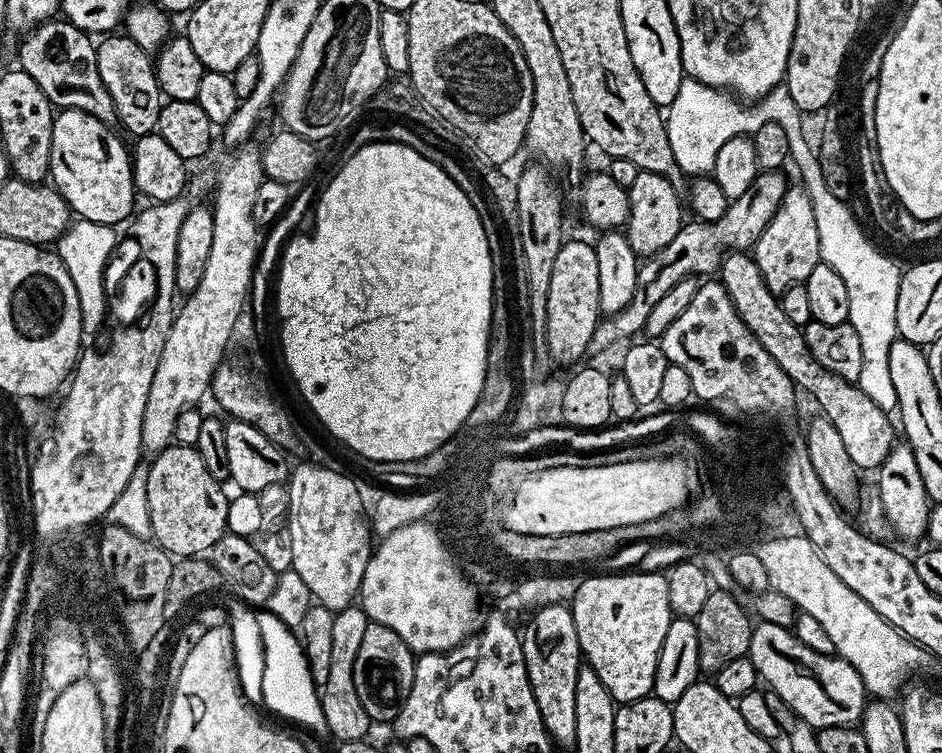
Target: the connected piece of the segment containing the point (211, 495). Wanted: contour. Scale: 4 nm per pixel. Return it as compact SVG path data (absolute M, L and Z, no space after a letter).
M172 443L162 451L155 453L149 463L147 474L147 505L150 506L150 522L152 536L168 555L184 559L186 557L199 557L209 553L220 537L227 531L229 520L229 493L223 489L223 483L216 480L202 460L199 451L189 444Z

